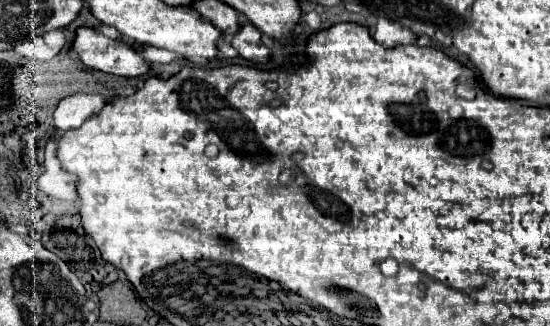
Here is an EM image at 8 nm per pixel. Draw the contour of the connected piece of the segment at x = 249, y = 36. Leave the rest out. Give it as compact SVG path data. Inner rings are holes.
M242 22L242 28L232 38L232 46L250 62L266 62L270 56L268 46L260 38L260 30L250 22Z

